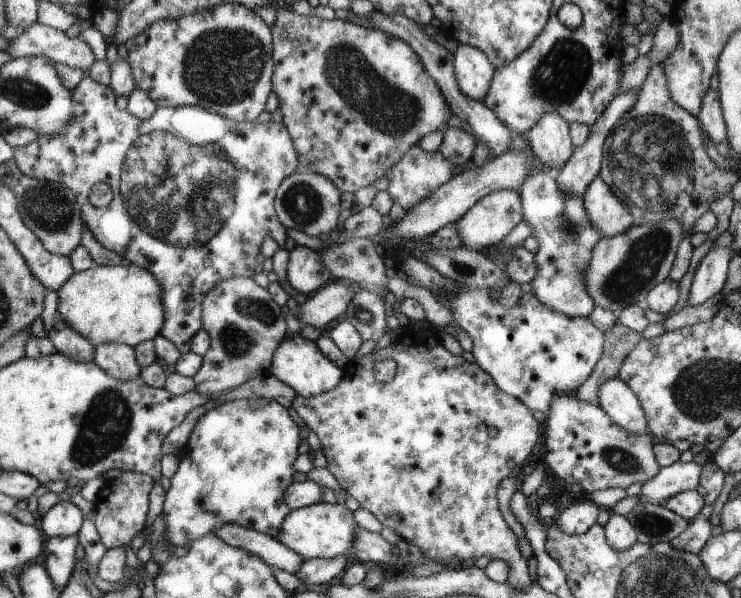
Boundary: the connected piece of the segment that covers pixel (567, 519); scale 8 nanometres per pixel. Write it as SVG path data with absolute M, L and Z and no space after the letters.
M583 495L577 503L570 504L564 512L552 520L561 531L569 535L584 534L591 526L596 524L596 519L602 509Z

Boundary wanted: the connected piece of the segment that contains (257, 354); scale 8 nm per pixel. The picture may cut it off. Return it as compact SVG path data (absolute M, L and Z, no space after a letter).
M232 277L219 282L206 294L202 303L203 329L210 335L211 345L203 356L200 370L193 376L196 383L195 391L213 398L242 386L252 378L270 374L275 350L287 336L287 326L282 307L272 299L268 289L260 287L253 277Z

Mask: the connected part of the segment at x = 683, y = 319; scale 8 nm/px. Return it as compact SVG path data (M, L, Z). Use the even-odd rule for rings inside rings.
M718 293L698 306L683 307L677 314L664 320L664 329L666 331L673 331L678 327L706 322L715 315L715 312L720 308L722 301L723 294Z

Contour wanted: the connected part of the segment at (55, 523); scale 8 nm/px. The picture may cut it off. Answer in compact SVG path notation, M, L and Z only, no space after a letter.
M65 498L43 517L42 529L50 537L69 537L77 534L84 518L82 510Z

